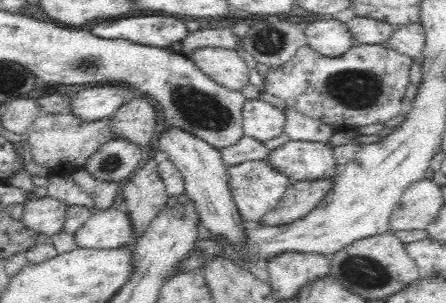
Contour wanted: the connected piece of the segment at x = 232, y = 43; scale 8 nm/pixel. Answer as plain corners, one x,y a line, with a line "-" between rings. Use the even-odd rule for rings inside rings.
202,27
197,31
188,32
188,35
181,39
180,43
183,47
181,49
182,54
202,47
222,47
237,51
240,43
242,46
242,38
232,33
228,27
226,29
210,29
207,27
204,29

